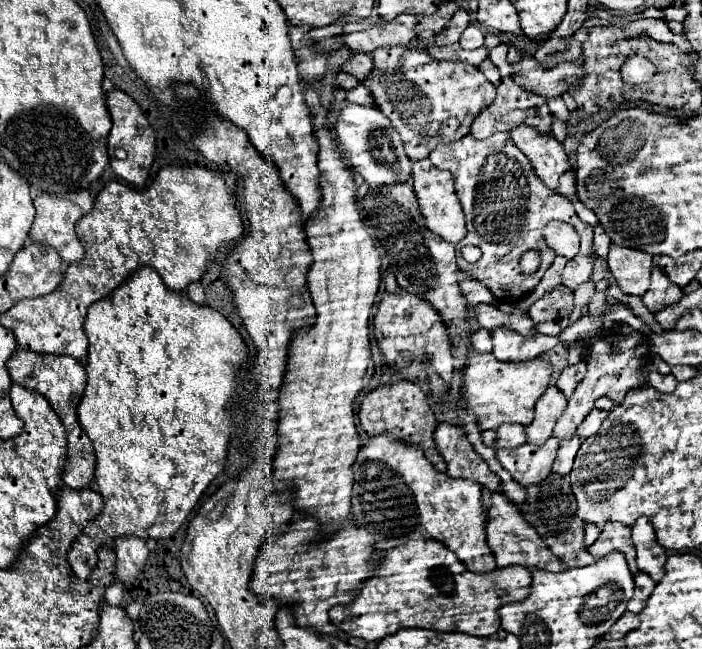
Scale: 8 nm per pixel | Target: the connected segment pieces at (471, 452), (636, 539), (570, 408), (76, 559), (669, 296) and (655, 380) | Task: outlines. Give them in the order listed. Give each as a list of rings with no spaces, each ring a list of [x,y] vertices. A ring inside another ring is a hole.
[[[438,422],[434,430],[434,440],[440,454],[446,458],[450,476],[472,478],[478,484],[486,486],[488,490],[498,490],[500,478],[496,478],[494,472],[488,468],[488,464],[480,460],[480,454],[472,448],[468,436],[464,436],[462,426]]]
[[[640,516],[640,520],[636,520],[636,524],[630,530],[632,530],[634,548],[636,548],[636,566],[642,572],[646,572],[654,582],[660,582],[664,576],[666,552],[656,542],[652,522],[648,518]]]
[[[634,330],[628,336],[624,336],[624,334],[616,334],[612,338],[602,336],[596,342],[592,342],[588,346],[588,354],[584,358],[586,376],[584,376],[582,384],[576,386],[576,392],[572,394],[572,398],[568,398],[566,410],[554,426],[554,436],[558,436],[560,440],[570,438],[574,434],[576,426],[594,408],[594,402],[600,396],[610,396],[618,404],[618,402],[624,400],[628,390],[642,386],[644,382],[638,380],[638,370],[646,366],[646,358],[648,358],[648,342],[640,332],[634,332]]]
[[[152,268],[136,270],[112,294],[108,294],[100,302],[94,302],[88,308],[84,328],[86,328],[86,336],[90,340],[88,362],[86,362],[88,384],[86,384],[84,396],[80,400],[80,406],[78,406],[78,418],[80,418],[80,424],[86,430],[86,434],[90,436],[90,440],[94,444],[94,450],[96,450],[96,488],[102,494],[104,508],[84,528],[84,532],[76,538],[76,542],[72,544],[72,550],[68,552],[68,562],[70,562],[74,574],[78,576],[80,582],[86,582],[90,578],[90,574],[92,574],[96,562],[98,562],[98,550],[100,548],[110,548],[110,544],[120,536],[136,536],[136,538],[144,538],[144,540],[150,540],[150,538],[152,540],[162,540],[162,538],[174,536],[176,530],[186,522],[186,518],[190,516],[190,512],[198,504],[200,496],[210,486],[210,482],[220,472],[226,470],[228,444],[230,444],[230,436],[236,430],[234,420],[232,420],[232,416],[234,416],[232,410],[236,408],[238,396],[240,396],[238,394],[238,374],[244,372],[246,360],[248,360],[248,346],[244,344],[244,340],[238,334],[238,330],[220,312],[216,312],[216,310],[212,310],[208,306],[198,306],[192,300],[188,300],[184,294],[168,290],[164,286],[164,282],[160,280],[160,276]]]
[[[654,266],[652,270],[652,282],[650,282],[650,288],[648,292],[642,296],[644,300],[644,306],[650,310],[650,312],[656,312],[664,306],[670,306],[670,304],[676,304],[680,298],[682,298],[682,288],[676,288],[676,284],[672,284],[668,280],[668,276],[664,276],[664,272],[660,272],[660,268]]]
[[[648,374],[648,384],[652,384],[660,392],[672,392],[676,388],[676,378],[672,374]]]

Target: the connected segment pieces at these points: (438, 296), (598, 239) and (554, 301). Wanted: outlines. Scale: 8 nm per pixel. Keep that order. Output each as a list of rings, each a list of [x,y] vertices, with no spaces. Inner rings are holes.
[[[412,182],[408,184],[390,184],[388,188],[378,188],[378,192],[370,192],[364,198],[358,200],[360,214],[364,216],[364,224],[370,226],[372,238],[388,252],[388,268],[396,276],[398,284],[428,300],[442,316],[442,320],[450,328],[450,338],[456,348],[460,348],[460,356],[454,360],[454,368],[460,370],[464,368],[466,362],[466,352],[470,346],[470,336],[468,332],[472,330],[466,324],[466,298],[458,288],[458,266],[456,266],[456,256],[454,256],[454,244],[448,244],[440,240],[440,236],[428,232],[424,228],[424,216],[420,216],[418,204],[416,204],[416,192],[412,188]]]
[[[596,224],[594,226],[594,248],[596,248],[596,254],[598,256],[606,256],[608,254],[608,246],[610,246],[608,234],[604,232],[602,224]]]
[[[558,288],[550,294],[544,294],[540,300],[536,300],[530,310],[528,316],[534,322],[546,322],[546,320],[560,320],[566,314],[570,314],[574,308],[574,298],[572,298],[572,290],[568,288]]]

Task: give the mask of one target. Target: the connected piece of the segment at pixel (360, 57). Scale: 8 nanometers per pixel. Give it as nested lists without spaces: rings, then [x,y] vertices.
[[[352,52],[348,62],[344,62],[342,70],[354,74],[362,82],[370,74],[370,70],[372,70],[372,58],[368,54],[364,54],[364,52]]]

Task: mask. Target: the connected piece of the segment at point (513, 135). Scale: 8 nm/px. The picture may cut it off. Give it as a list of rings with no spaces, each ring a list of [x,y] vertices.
[[[532,126],[512,128],[508,136],[530,160],[534,172],[542,178],[542,182],[556,192],[560,174],[570,170],[570,162],[562,144],[554,136],[540,136],[540,132],[536,132]]]

